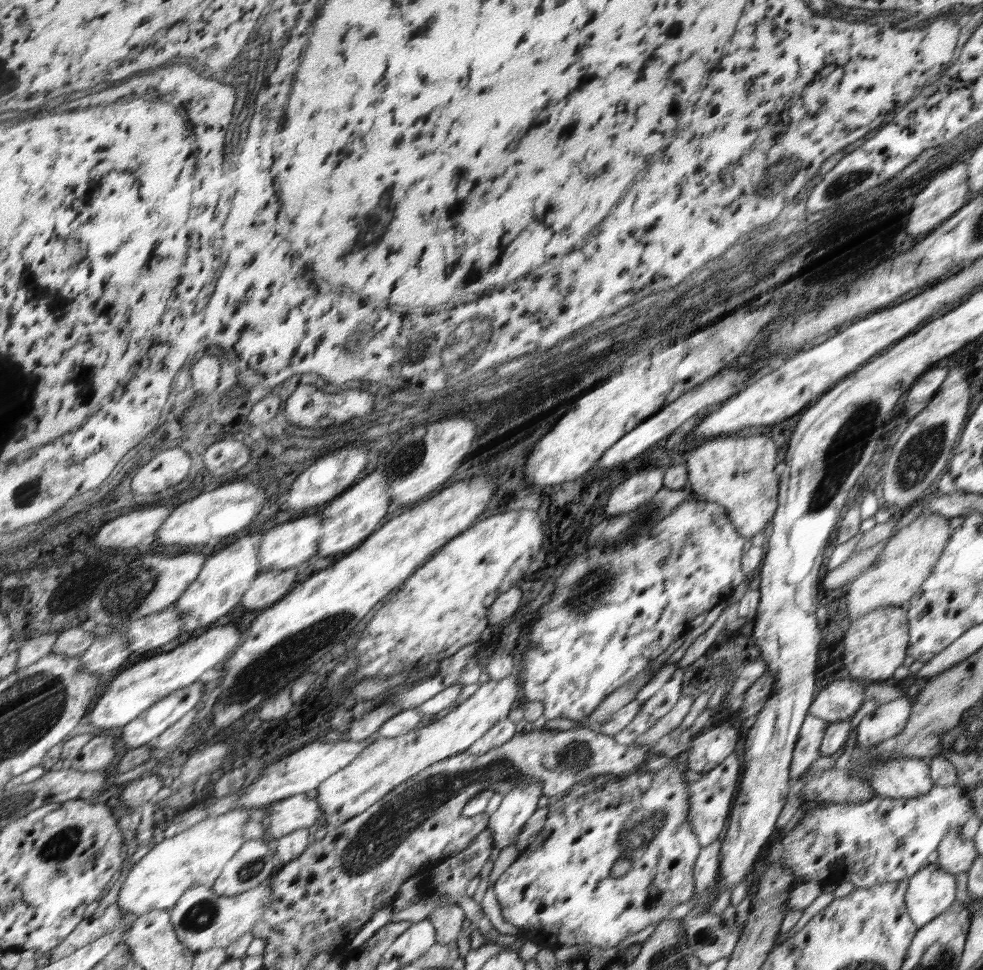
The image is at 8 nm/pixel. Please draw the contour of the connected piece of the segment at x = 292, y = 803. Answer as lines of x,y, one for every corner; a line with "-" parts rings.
302,793
273,803
266,814
263,824
268,834
278,839
298,829
318,827
316,822
323,817
323,808
316,799
308,799
307,794

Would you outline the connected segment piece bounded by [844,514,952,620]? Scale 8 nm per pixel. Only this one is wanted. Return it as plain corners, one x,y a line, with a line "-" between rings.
937,514
919,516
886,540
886,546
873,562
874,566
849,583
850,588
844,600
849,620
856,620
871,610
908,604
930,576
942,550
946,548
951,538
948,527
951,519

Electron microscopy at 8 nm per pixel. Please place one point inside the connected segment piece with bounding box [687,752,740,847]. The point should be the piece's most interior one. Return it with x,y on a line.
710,797

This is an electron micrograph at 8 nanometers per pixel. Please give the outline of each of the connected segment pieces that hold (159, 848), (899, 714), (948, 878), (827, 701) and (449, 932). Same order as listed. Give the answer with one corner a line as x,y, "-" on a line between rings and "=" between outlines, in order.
244,809
218,818
208,817
187,831
165,839
142,858
126,878
119,895
122,910
144,916
156,909
174,909
178,901
198,885
215,887
231,860
244,848
245,824
250,814
=
905,696
879,706
858,724
856,747
868,747
900,734
911,720
911,700
=
929,864
908,879
906,903
916,926
922,928
958,900
958,878
955,874
=
838,680
820,691
810,706
812,717
824,718
828,722
850,722
862,704
866,686
854,680
=
458,904
436,907
428,917
435,928
435,942
456,942
465,919
464,914
465,911

